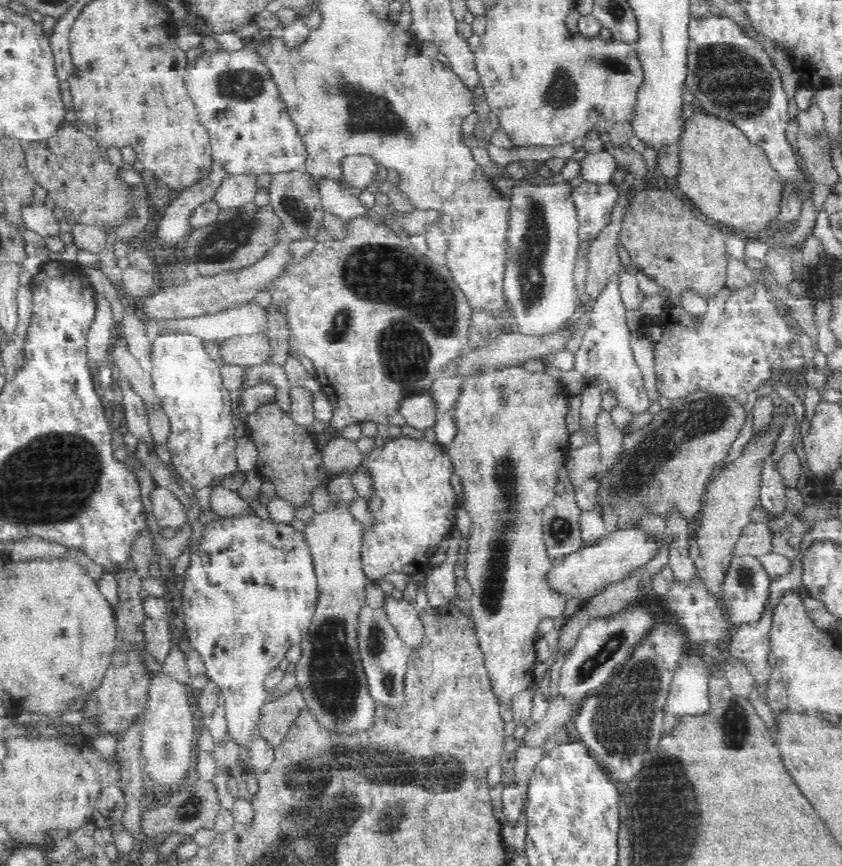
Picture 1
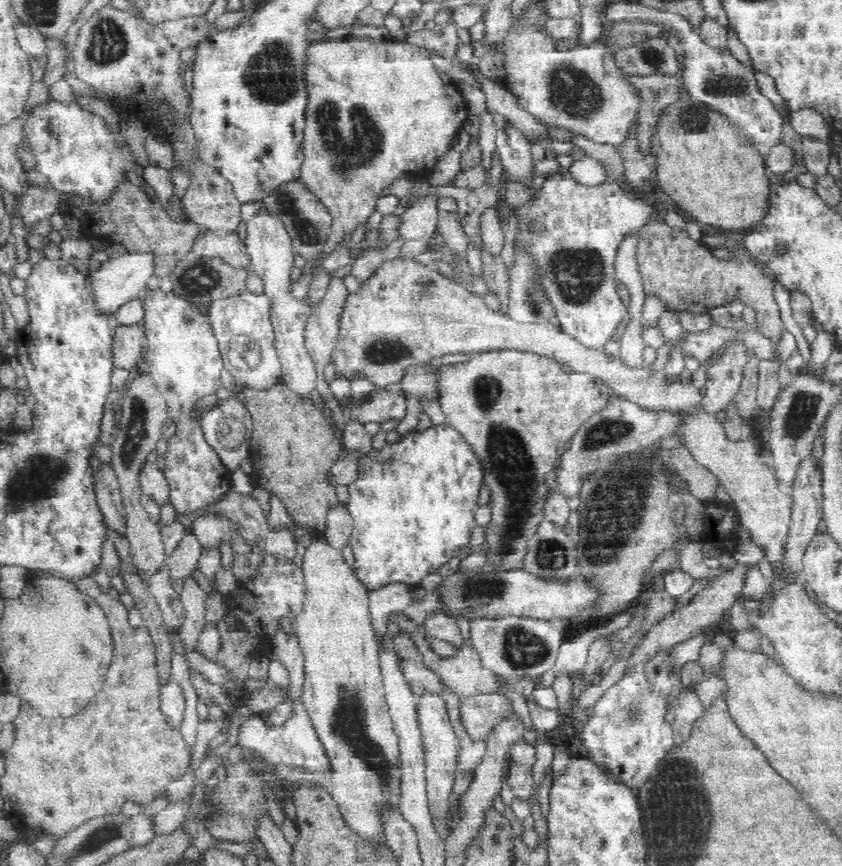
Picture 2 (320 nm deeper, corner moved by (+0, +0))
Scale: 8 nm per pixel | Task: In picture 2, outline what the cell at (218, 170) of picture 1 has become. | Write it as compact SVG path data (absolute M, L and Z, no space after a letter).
M156 250L146 251L145 253L130 253L118 256L118 258L108 259L107 262L100 264L98 270L89 272L88 276L92 280L92 288L96 293L96 301L98 301L96 309L116 314L120 305L136 298L138 293L146 287L148 278L154 275L154 260L157 256Z

